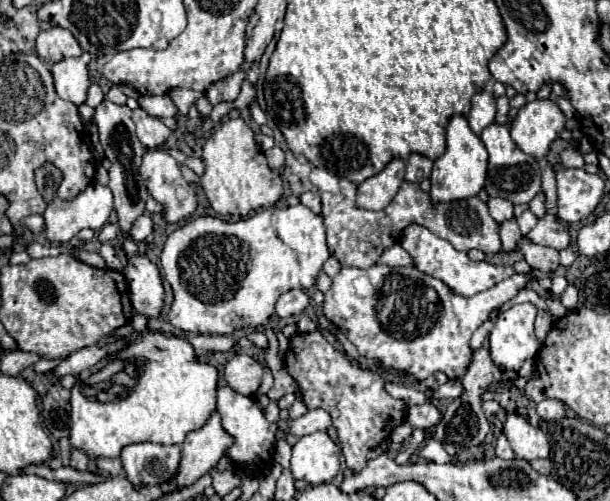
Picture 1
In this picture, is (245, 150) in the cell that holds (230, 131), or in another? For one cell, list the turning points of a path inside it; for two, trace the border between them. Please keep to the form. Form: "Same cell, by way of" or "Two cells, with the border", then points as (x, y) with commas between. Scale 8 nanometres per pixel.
Same cell, by way of (240, 141)

